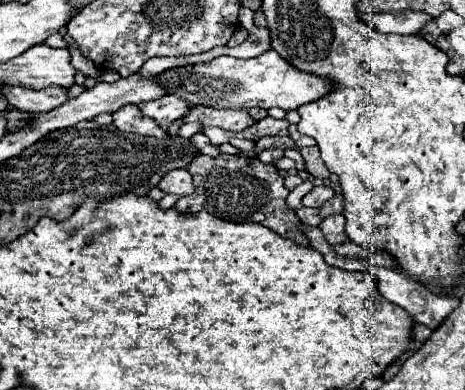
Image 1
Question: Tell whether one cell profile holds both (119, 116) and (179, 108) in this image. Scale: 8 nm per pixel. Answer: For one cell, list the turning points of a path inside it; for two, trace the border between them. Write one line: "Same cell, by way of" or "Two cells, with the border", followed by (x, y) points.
Two cells, with the border (139, 107), (146, 117), (154, 119), (160, 127), (167, 130)

